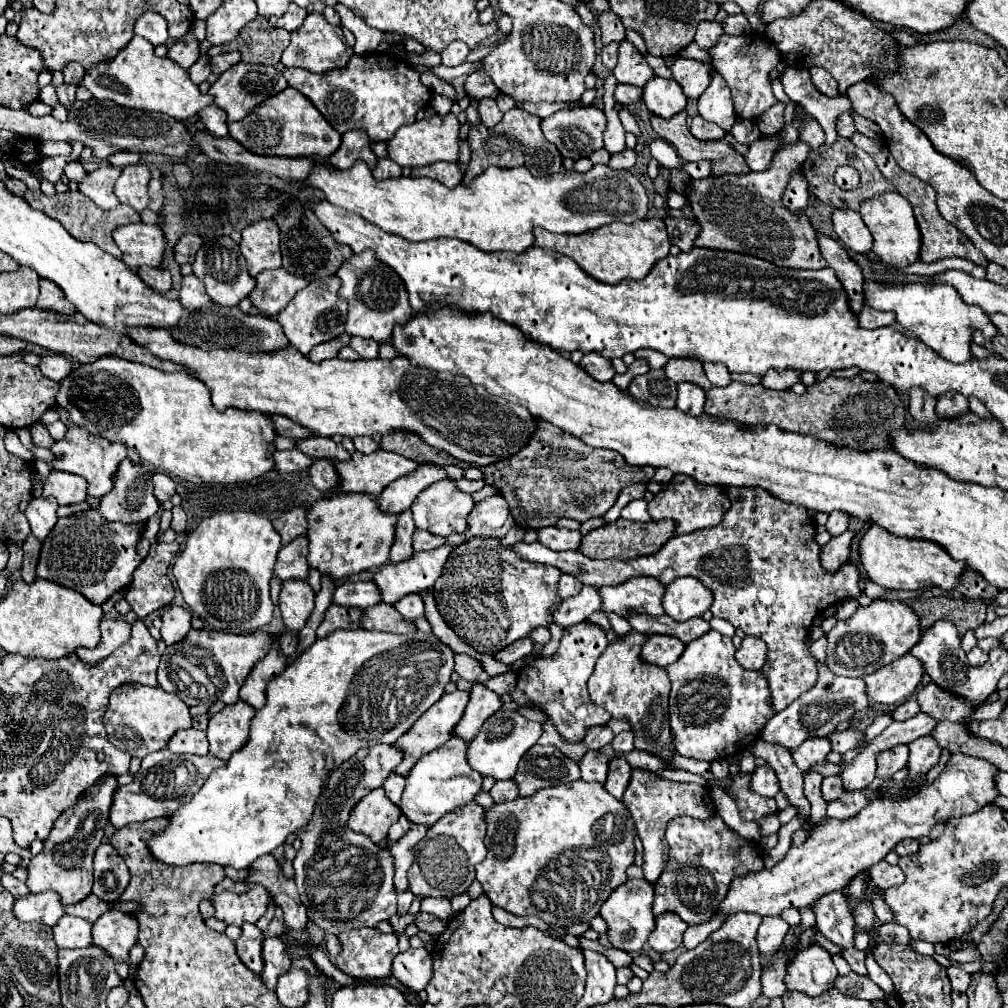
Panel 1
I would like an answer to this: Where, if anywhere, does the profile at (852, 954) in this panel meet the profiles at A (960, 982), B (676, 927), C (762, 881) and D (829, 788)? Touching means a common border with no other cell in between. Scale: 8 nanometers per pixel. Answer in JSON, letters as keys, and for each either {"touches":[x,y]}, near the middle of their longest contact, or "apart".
{"A":"apart","B":"apart","C":{"touches":[825,895]},"D":"apart"}

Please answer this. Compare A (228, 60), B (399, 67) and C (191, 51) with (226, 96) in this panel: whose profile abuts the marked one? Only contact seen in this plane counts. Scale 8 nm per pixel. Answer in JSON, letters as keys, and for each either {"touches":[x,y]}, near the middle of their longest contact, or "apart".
{"A":{"touches":[230,67]},"B":{"touches":[286,79]},"C":"apart"}

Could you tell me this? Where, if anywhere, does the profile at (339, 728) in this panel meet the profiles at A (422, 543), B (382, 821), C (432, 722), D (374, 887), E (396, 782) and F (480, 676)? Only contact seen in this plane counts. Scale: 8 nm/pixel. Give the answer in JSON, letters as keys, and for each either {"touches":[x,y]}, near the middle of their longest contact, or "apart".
{"A":"apart","B":"apart","C":{"touches":[418,718]},"D":{"touches":[330,774]},"E":"apart","F":{"touches":[453,661]}}

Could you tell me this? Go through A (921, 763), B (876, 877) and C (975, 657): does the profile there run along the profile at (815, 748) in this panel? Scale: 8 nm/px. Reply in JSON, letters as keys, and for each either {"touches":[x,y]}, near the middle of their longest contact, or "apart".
{"A":"apart","B":"apart","C":"apart"}

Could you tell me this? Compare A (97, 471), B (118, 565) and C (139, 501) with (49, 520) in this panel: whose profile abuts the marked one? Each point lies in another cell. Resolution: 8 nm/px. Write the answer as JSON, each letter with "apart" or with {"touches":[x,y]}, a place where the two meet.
{"A":"apart","B":{"touches":[50,530]},"C":"apart"}

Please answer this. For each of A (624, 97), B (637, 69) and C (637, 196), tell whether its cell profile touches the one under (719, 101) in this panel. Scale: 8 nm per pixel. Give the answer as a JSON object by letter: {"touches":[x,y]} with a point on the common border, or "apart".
{"A":"apart","B":"apart","C":"apart"}

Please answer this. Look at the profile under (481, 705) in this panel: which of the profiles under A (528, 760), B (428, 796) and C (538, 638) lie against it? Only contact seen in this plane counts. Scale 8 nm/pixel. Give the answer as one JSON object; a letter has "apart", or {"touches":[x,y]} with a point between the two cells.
{"A":"apart","B":{"touches":[460,738]},"C":"apart"}

